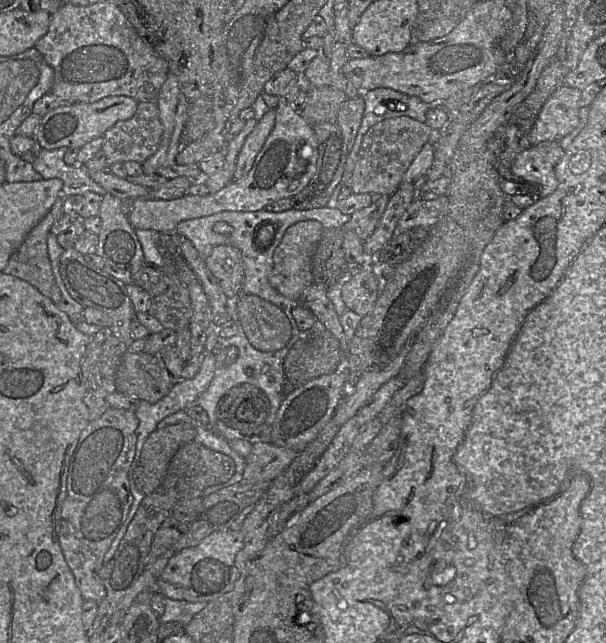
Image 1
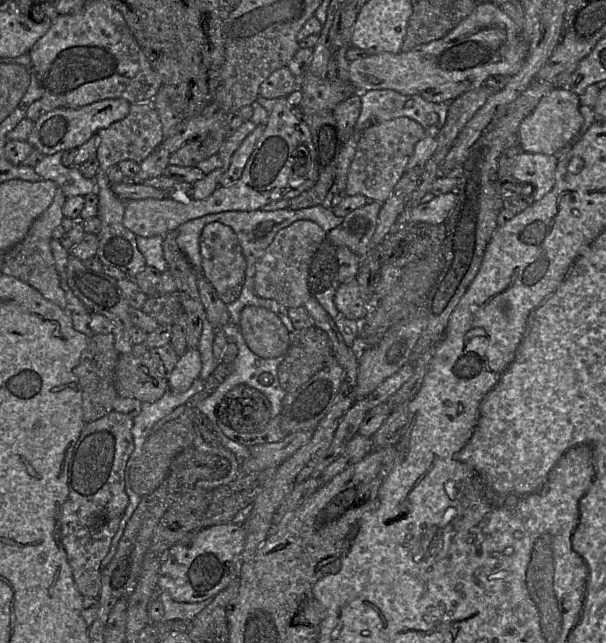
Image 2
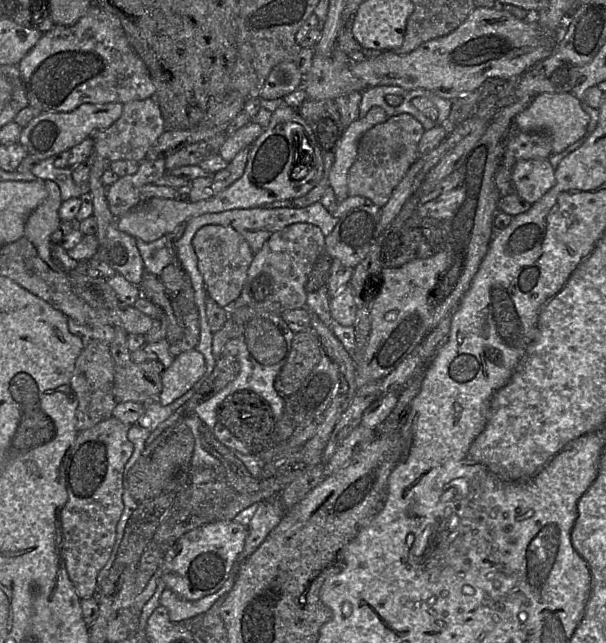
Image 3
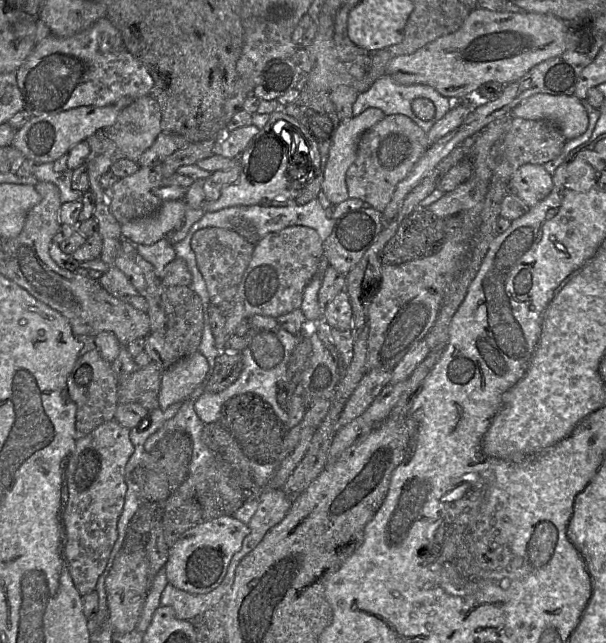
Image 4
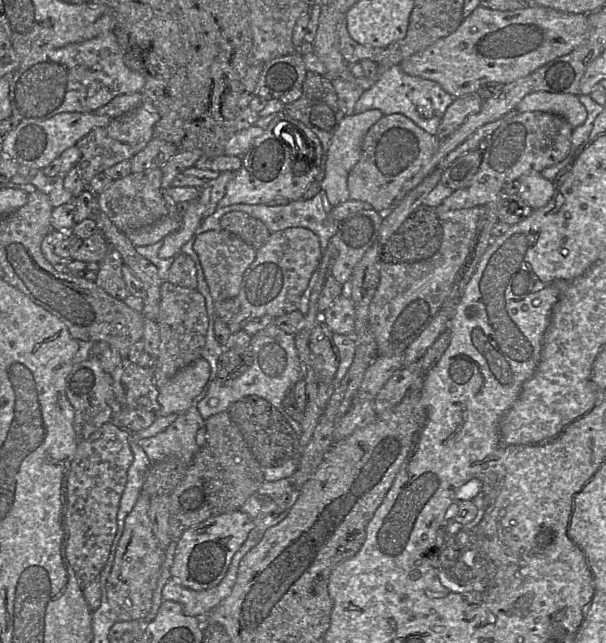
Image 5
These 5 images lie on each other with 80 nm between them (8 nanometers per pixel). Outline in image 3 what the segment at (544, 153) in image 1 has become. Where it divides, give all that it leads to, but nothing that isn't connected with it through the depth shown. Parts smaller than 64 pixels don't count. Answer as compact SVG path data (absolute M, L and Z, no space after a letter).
M549 159L520 160L512 169L512 186L531 205L556 184L555 169Z

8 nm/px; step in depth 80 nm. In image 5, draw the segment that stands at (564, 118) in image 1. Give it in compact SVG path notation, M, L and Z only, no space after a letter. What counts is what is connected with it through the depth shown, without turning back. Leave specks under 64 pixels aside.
M533 92L526 95L516 106L518 113L542 111L565 118L574 129L587 118L587 110L577 95L567 93Z

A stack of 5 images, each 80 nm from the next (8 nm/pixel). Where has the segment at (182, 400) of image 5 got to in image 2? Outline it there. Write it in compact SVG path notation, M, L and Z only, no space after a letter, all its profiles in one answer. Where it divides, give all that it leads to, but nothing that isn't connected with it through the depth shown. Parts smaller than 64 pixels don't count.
M189 348L179 357L175 368L168 375L169 391L182 393L200 378L202 360L198 348Z

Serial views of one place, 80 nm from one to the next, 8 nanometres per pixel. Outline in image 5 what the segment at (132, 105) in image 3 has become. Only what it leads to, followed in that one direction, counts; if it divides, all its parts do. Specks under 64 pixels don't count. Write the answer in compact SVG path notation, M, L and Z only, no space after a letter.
M143 100L133 111L112 119L105 129L111 138L130 146L136 154L153 138L153 128L159 119L158 112Z

